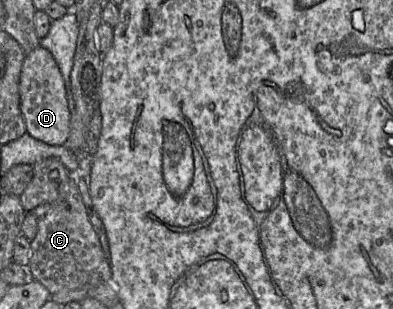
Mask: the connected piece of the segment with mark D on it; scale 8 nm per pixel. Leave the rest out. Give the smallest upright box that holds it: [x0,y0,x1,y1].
[19,46,70,145]

